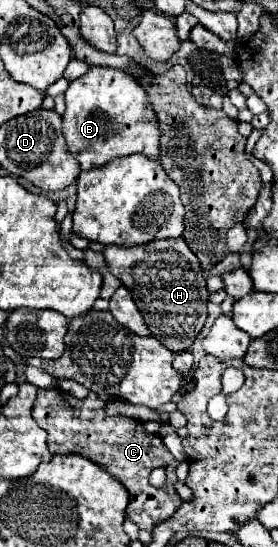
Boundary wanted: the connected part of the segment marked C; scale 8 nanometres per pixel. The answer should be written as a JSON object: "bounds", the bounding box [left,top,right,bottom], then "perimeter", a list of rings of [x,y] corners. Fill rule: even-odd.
{"bounds":[32,389,182,531],"perimeter":[[[40,389],[36,407],[32,411],[36,423],[44,427],[48,433],[48,449],[50,453],[78,453],[84,457],[90,457],[92,461],[100,463],[112,477],[116,477],[130,493],[130,505],[126,509],[126,519],[134,521],[140,529],[152,531],[154,525],[160,521],[172,517],[176,509],[180,507],[182,499],[178,497],[174,483],[178,461],[174,455],[164,447],[162,439],[158,435],[152,435],[144,429],[144,425],[136,419],[118,415],[108,417],[104,413],[104,401],[98,399],[96,393],[90,393],[88,399],[80,401],[60,389]],[[164,467],[166,469],[166,483],[162,487],[152,487],[148,477],[152,469]]]}

